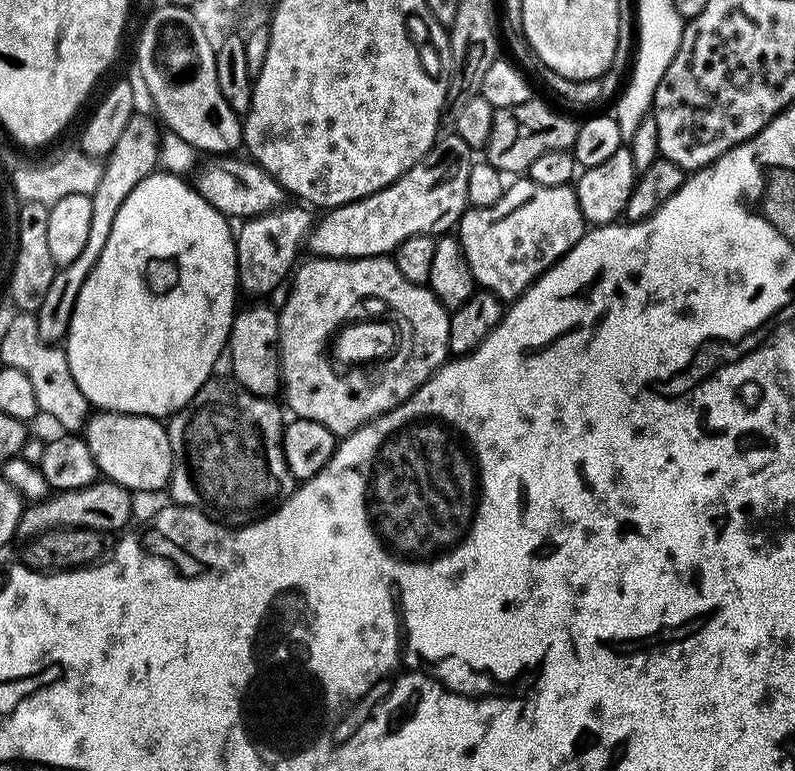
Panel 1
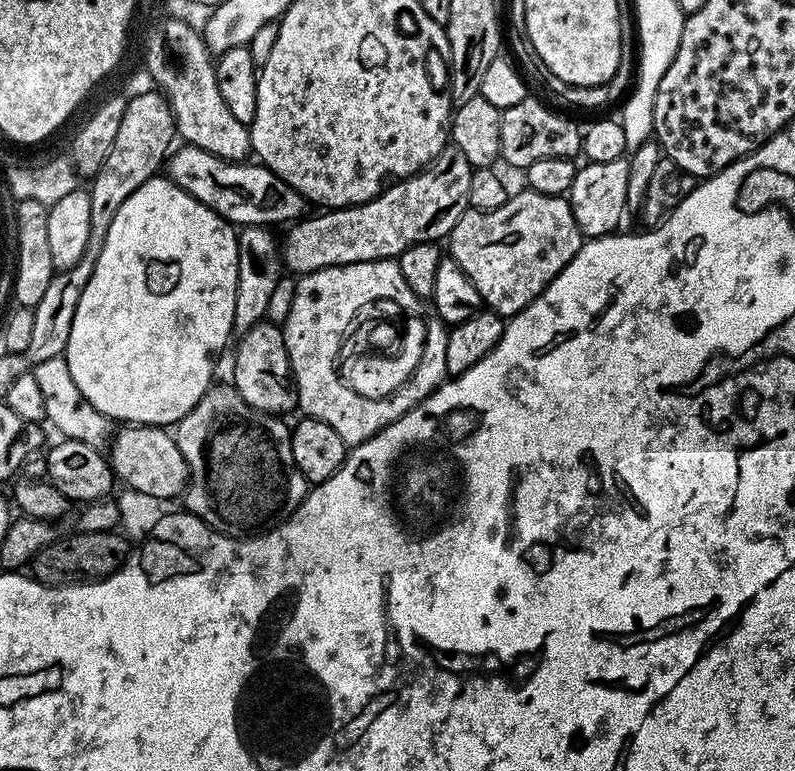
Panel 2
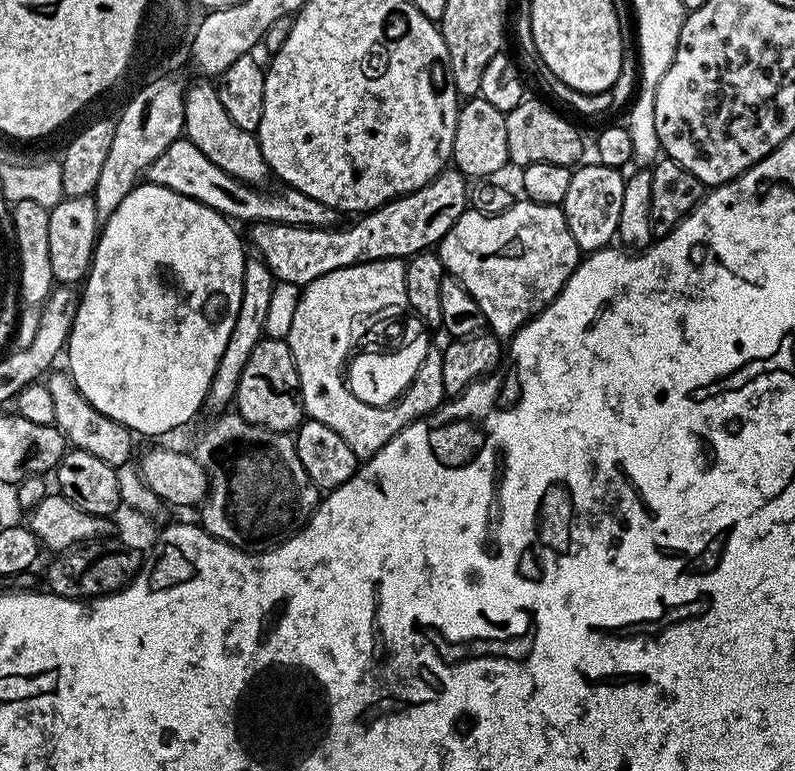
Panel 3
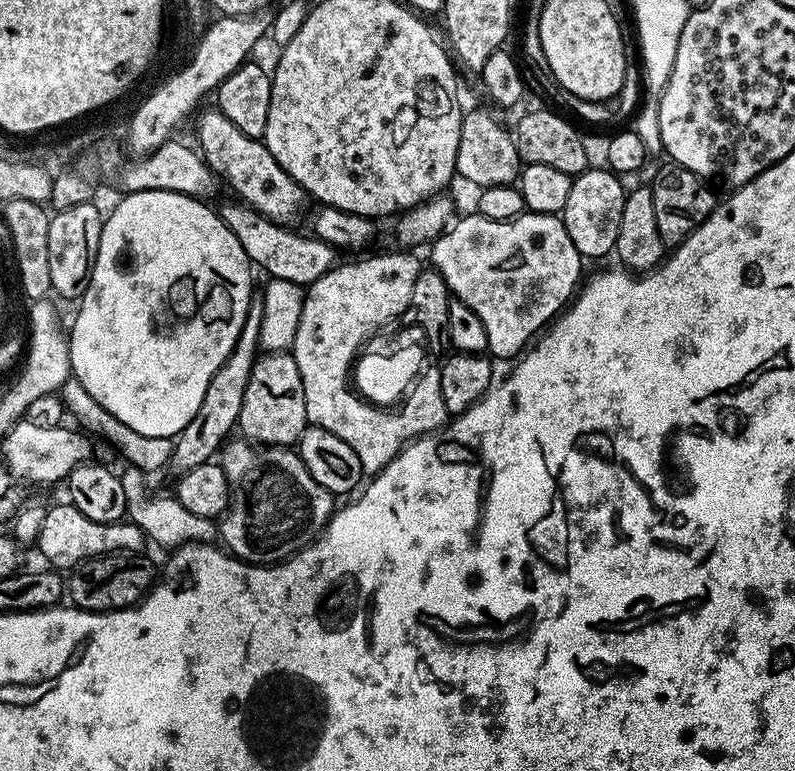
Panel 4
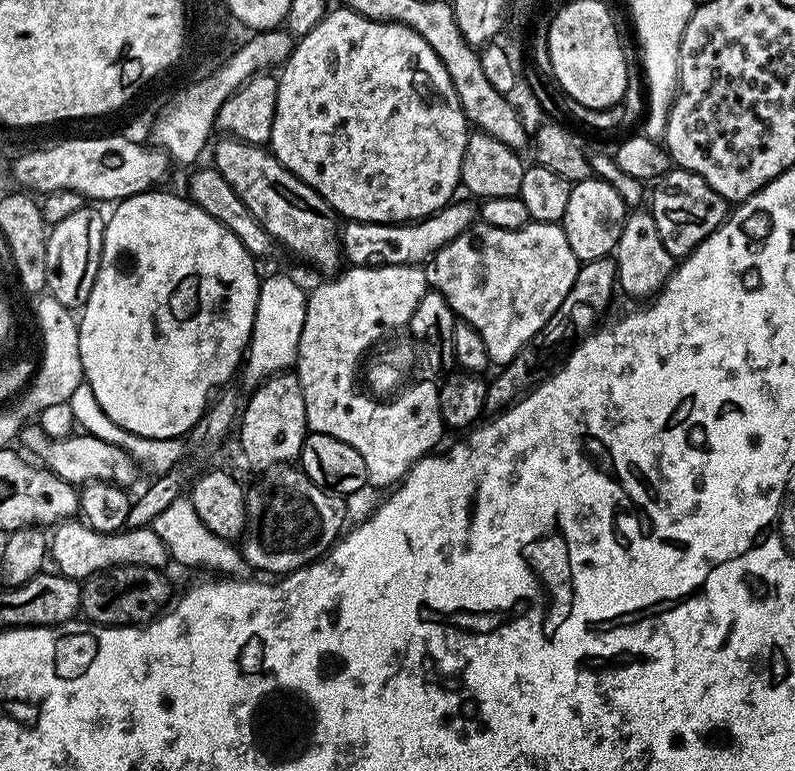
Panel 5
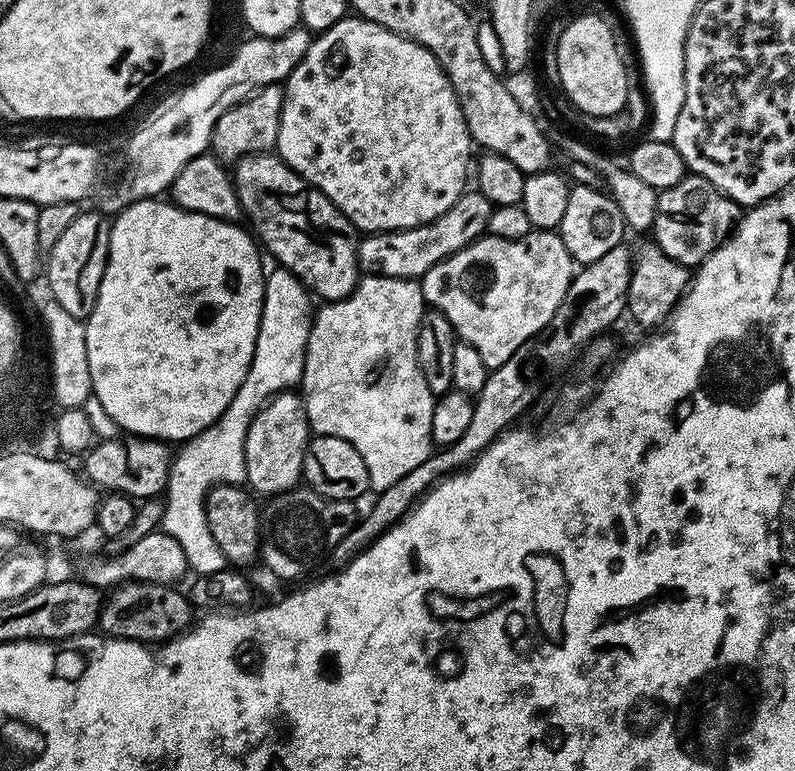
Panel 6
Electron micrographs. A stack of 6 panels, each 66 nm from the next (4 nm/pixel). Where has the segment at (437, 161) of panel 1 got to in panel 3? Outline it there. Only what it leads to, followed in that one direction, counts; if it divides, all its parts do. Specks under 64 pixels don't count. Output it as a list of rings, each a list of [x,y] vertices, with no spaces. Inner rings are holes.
[[[445,170],[426,186],[414,190],[410,194],[400,196],[376,208],[372,212],[363,213],[353,224],[345,223],[334,228],[303,228],[293,224],[275,224],[265,220],[257,220],[251,225],[252,244],[255,255],[263,260],[272,271],[275,279],[282,284],[306,285],[314,282],[314,278],[322,278],[322,274],[330,274],[334,270],[342,270],[351,264],[365,264],[371,260],[404,260],[417,256],[420,252],[435,249],[440,240],[458,222],[458,218],[470,204],[469,181],[457,170]]]

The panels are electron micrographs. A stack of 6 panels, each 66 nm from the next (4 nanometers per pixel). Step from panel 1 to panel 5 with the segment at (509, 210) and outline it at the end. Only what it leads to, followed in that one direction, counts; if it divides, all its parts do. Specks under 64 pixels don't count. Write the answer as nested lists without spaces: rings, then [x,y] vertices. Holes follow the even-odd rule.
[[[477,222],[427,261],[429,285],[450,302],[463,323],[474,326],[493,365],[505,366],[562,306],[582,262],[570,250],[560,224],[530,222],[518,230],[498,230]]]

